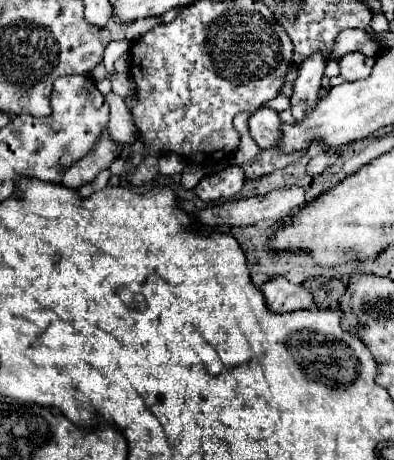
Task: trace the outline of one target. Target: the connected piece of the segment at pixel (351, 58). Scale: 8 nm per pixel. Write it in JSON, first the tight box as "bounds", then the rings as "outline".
{"bounds":[339,53,375,81],"outline":[[[349,53],[345,57],[339,59],[339,67],[341,67],[341,77],[345,81],[359,81],[359,79],[365,79],[371,69],[373,69],[373,63],[375,59],[371,57],[365,57],[361,53]]]}

